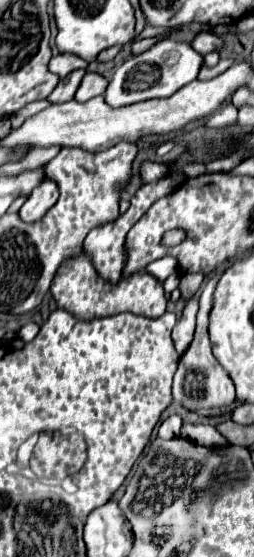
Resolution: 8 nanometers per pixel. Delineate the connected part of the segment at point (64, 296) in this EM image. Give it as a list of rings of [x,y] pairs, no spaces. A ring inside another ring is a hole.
[[[84,251],[78,257],[66,259],[64,265],[60,265],[60,271],[56,271],[56,279],[52,281],[50,293],[54,295],[60,309],[70,311],[78,319],[92,319],[92,317],[110,317],[118,315],[122,311],[130,311],[134,315],[158,319],[166,311],[166,297],[162,283],[152,277],[146,271],[136,271],[136,275],[120,277],[116,285],[108,285],[96,275],[96,269],[92,267],[92,259],[84,255]]]

